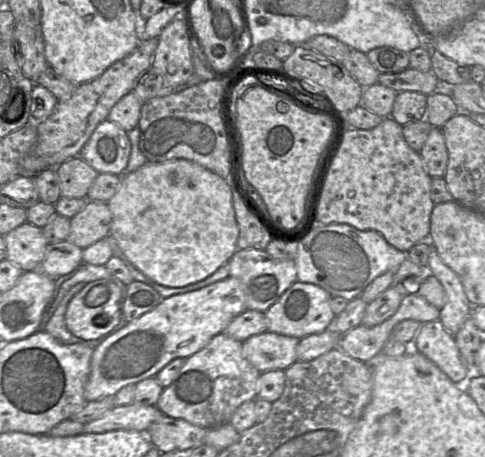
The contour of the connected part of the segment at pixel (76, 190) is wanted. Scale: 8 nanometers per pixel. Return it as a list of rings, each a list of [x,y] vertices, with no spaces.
[[[75,156],[58,165],[61,198],[87,199],[89,189],[98,172],[80,156]]]

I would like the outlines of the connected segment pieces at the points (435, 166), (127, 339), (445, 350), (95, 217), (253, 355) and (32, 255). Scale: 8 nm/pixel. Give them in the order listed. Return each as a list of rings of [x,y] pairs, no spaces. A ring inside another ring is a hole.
[[[432,128],[419,153],[430,177],[444,178],[448,165],[448,149],[441,128]]]
[[[234,277],[201,289],[162,298],[151,311],[120,328],[93,349],[84,388],[87,402],[113,397],[122,387],[154,377],[176,358],[188,358],[204,348],[237,315],[246,310],[241,282]]]
[[[438,320],[423,323],[413,340],[413,349],[435,363],[454,383],[467,376],[454,336]]]
[[[87,200],[84,208],[70,219],[67,240],[81,249],[110,235],[112,213],[106,202]]]
[[[266,331],[243,341],[242,354],[261,373],[285,370],[298,361],[296,348],[299,340]]]
[[[28,221],[4,236],[6,259],[22,272],[37,270],[44,259],[48,241],[40,227]]]

